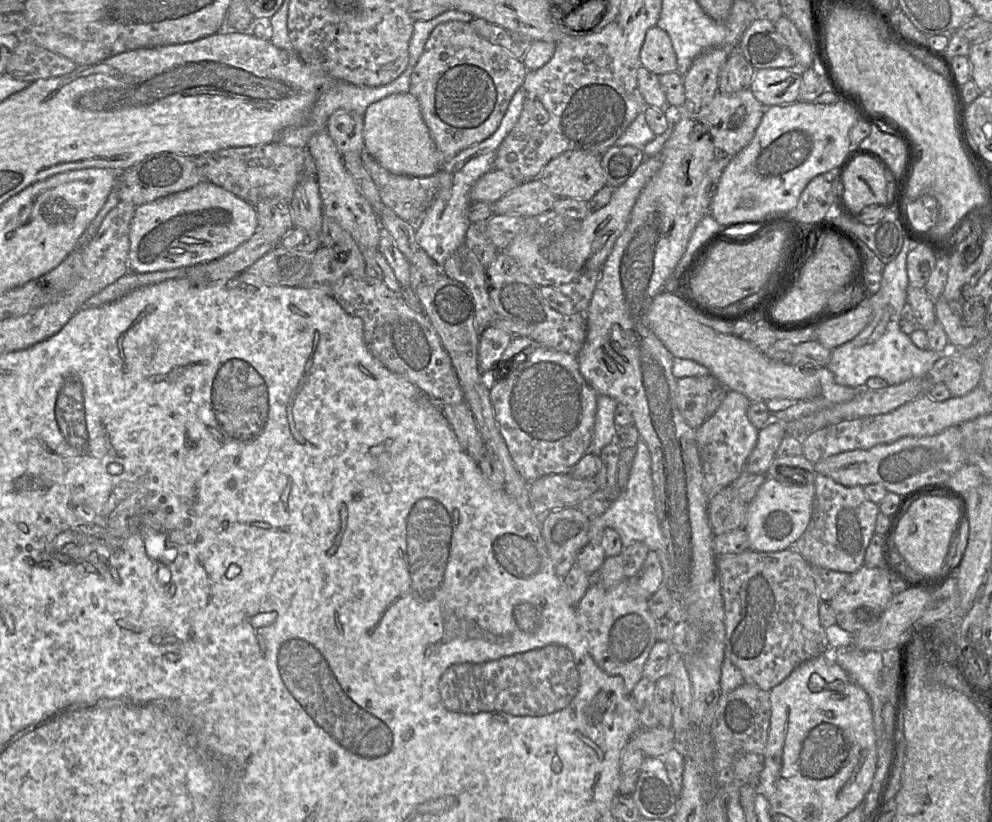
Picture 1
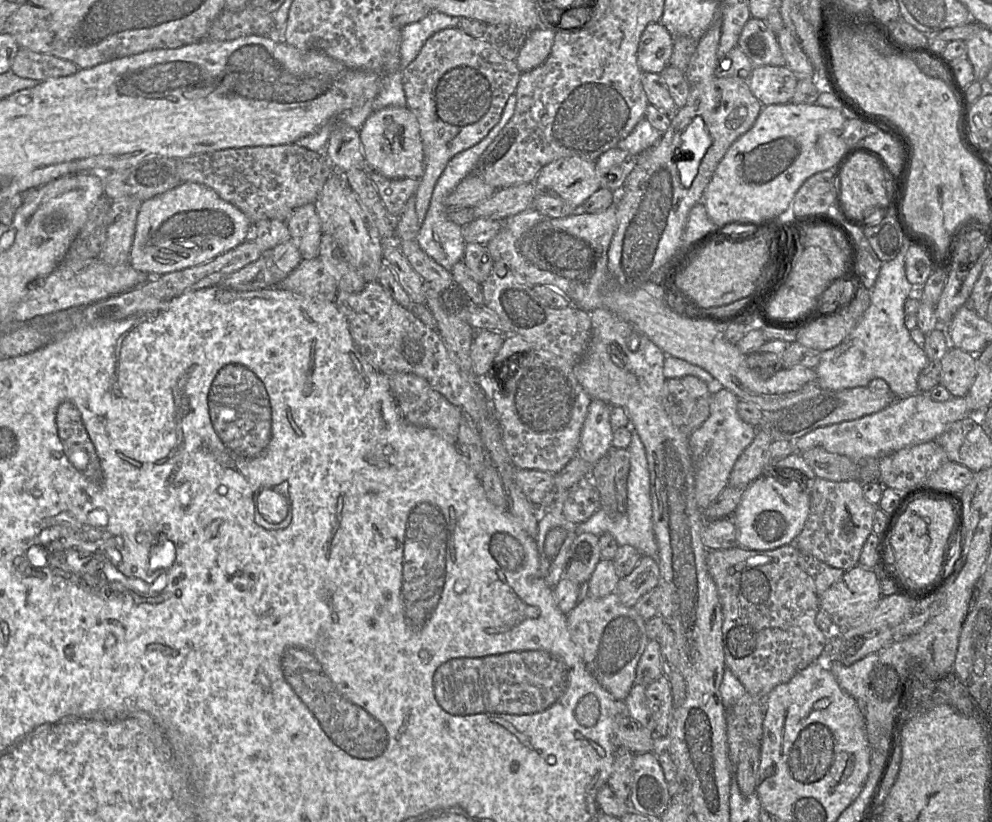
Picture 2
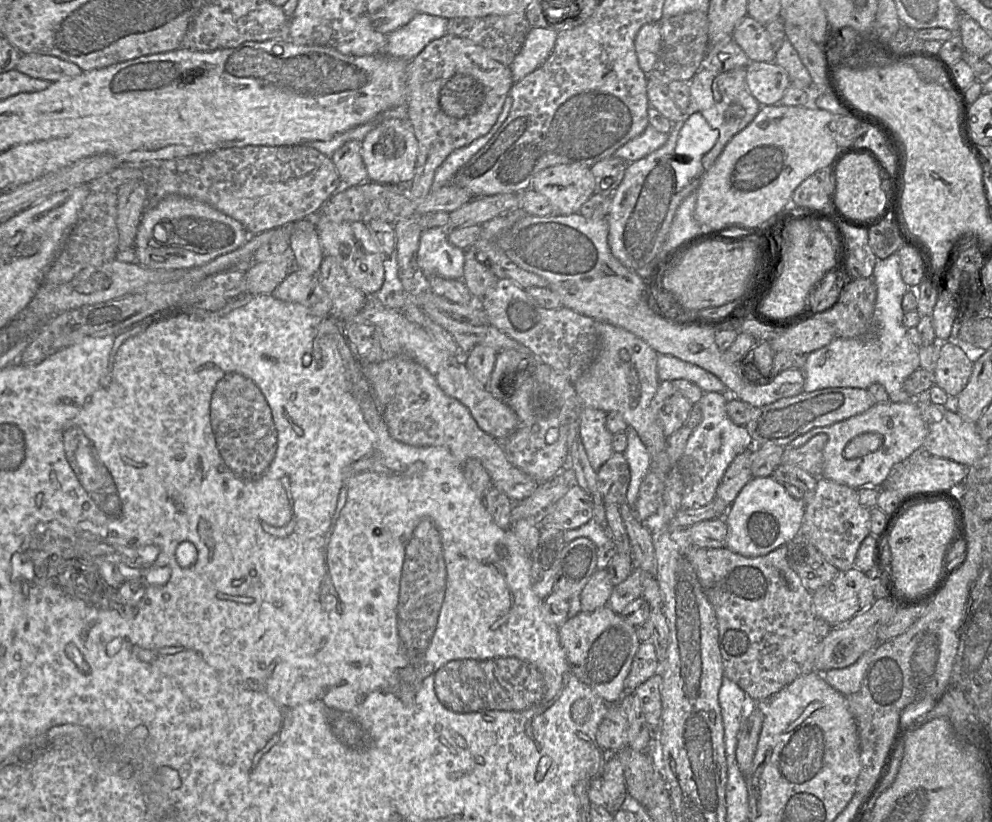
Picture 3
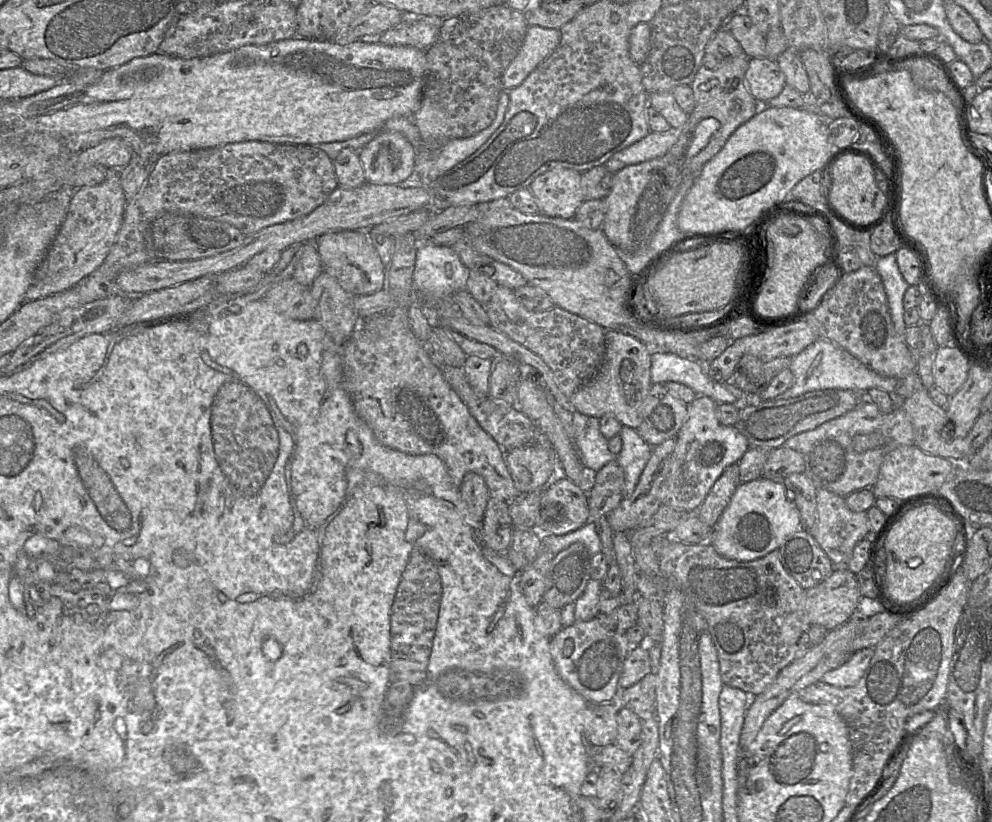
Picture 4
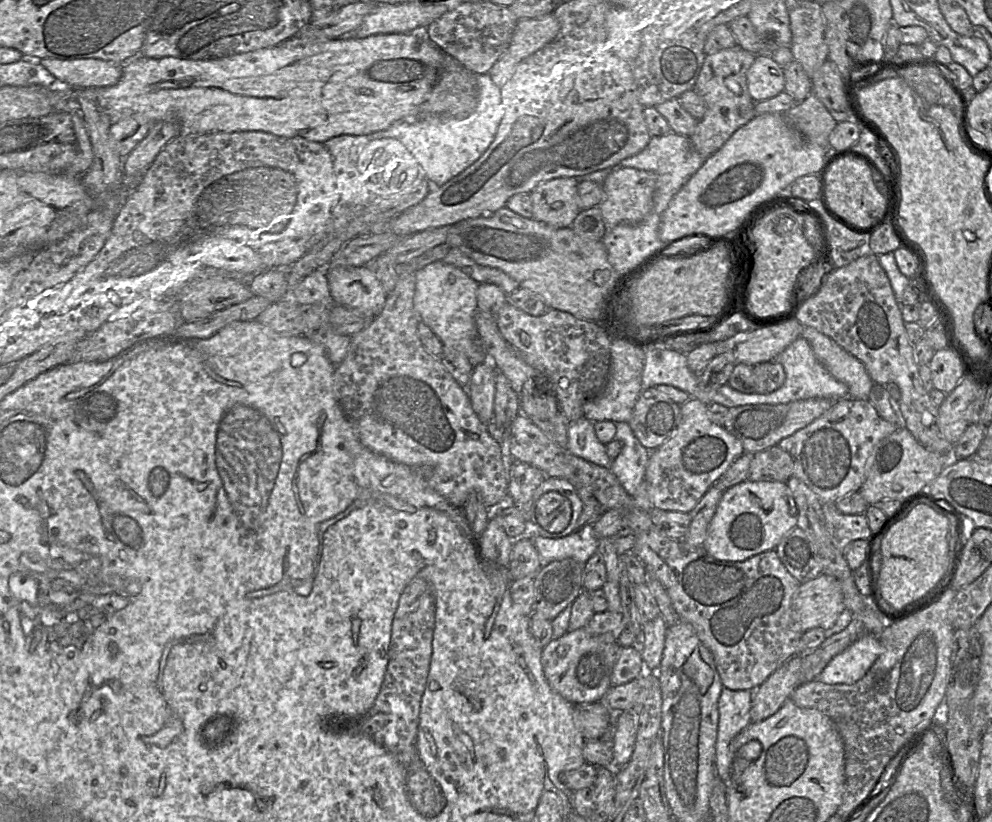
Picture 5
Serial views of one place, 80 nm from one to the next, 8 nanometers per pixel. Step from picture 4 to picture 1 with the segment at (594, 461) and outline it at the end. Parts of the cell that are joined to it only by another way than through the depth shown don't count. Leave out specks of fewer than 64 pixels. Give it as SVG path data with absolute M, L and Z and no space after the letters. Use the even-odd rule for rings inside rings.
M599 395L597 399L597 411L595 416L592 442L589 452L600 455L601 450L615 440L618 426L614 414L618 402L608 396Z

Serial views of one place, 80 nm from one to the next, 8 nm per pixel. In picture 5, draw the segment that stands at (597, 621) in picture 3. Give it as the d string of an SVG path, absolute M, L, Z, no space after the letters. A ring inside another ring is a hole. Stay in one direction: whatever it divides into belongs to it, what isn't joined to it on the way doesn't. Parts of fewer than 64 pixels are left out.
M584 628L552 639L542 650L541 663L549 686L573 704L600 702L611 687L611 673L621 646L590 635Z

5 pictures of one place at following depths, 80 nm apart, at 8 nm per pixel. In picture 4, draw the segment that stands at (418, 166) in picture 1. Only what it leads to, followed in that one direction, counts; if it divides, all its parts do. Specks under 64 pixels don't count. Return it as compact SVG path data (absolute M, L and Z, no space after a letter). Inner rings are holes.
M380 132L358 153L365 182L397 185L416 173L417 149L398 132Z

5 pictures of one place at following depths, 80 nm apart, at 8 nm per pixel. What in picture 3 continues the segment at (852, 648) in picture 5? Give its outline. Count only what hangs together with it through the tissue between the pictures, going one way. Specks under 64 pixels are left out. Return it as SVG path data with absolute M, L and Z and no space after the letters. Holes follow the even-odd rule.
M874 649L866 651L854 664L842 669L830 669L823 673L824 680L844 696L859 691L865 672L874 655Z

